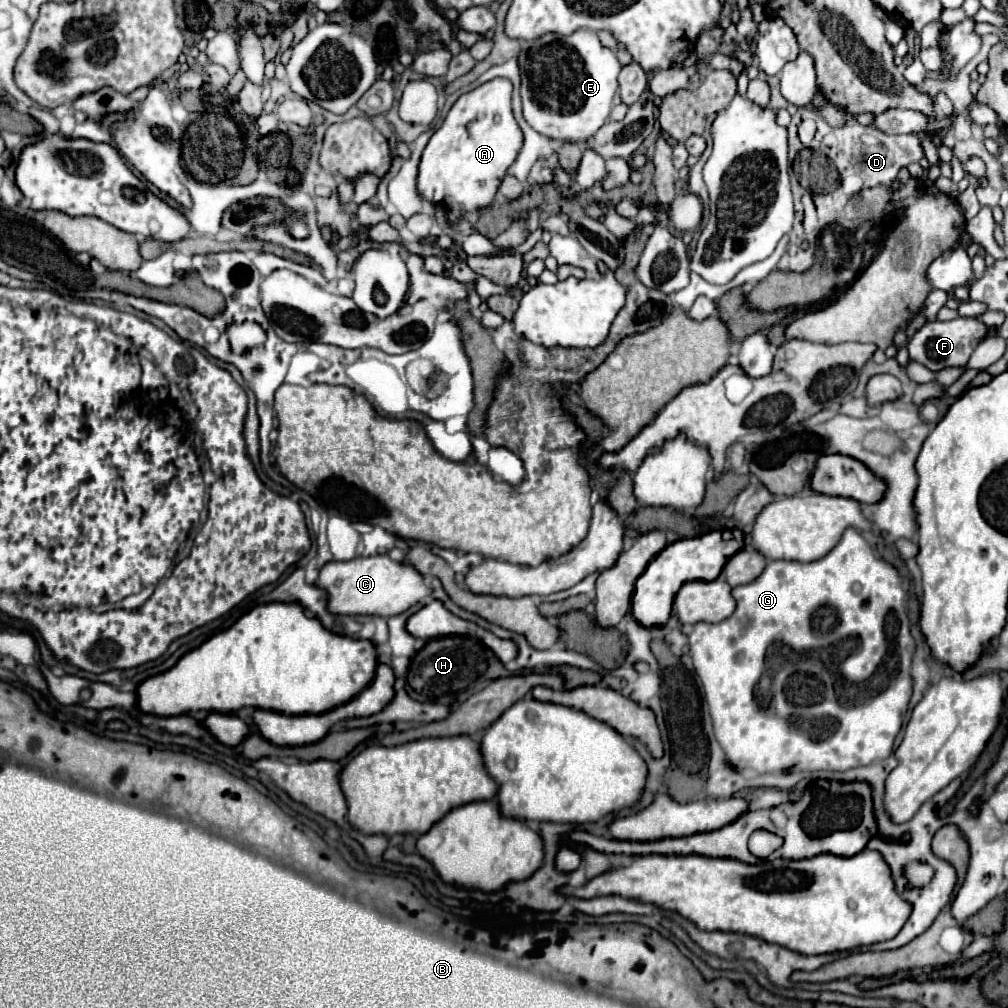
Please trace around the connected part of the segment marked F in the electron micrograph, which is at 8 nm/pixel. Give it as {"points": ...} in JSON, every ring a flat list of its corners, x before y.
{"points":[[956,317,952,321,928,321,910,339,908,353,912,361,918,361,932,371,944,367,964,367,976,345,986,337,986,333,988,333,986,325,978,323,972,317]]}

